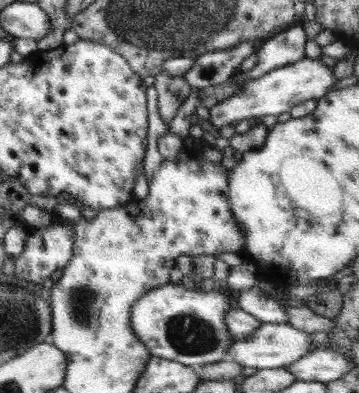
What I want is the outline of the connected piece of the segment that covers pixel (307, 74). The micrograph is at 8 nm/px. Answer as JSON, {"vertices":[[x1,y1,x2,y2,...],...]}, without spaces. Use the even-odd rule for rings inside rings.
{"vertices":[[304,58,295,64,276,68,264,76,252,79,242,85,242,90,236,90,233,96,226,101,216,104,209,109,209,121,216,130,222,126,236,125,244,119,254,119,289,112,294,106,306,100,320,99,324,94,332,91,337,80,334,77,334,68,325,66,321,60]]}

